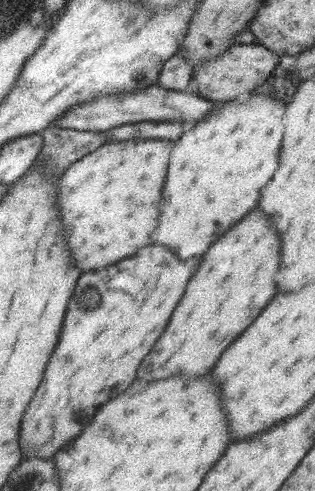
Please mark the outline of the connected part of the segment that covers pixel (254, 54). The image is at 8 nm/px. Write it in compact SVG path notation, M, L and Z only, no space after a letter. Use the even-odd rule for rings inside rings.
M233 44L231 48L223 50L219 54L219 58L203 64L203 66L197 66L193 70L193 80L199 86L199 94L205 94L203 98L207 100L233 100L235 96L243 94L243 92L249 92L253 90L255 86L263 84L269 74L273 72L275 64L279 62L279 56L269 52L267 48L263 46L255 46L255 44ZM211 94L221 94L221 96L211 96Z

